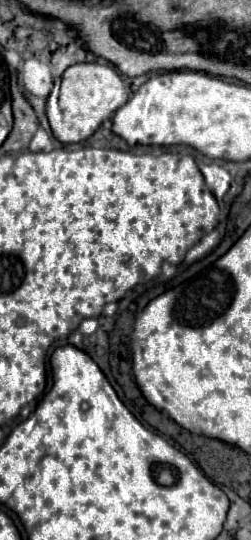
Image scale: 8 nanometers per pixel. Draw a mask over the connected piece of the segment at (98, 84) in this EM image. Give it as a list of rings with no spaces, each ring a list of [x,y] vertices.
[[[101,63],[71,65],[61,77],[60,93],[50,93],[46,102],[46,115],[55,139],[61,143],[79,143],[89,139],[103,121],[129,99],[130,92],[133,93],[111,65]]]

